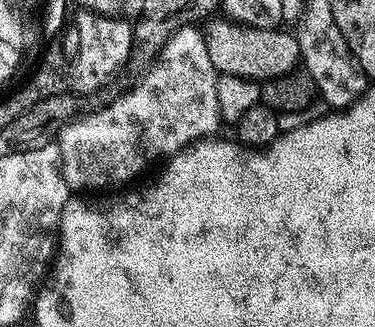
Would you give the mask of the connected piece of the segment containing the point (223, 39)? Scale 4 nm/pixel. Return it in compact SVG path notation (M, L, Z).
M225 18L220 19L210 19L203 28L207 54L218 74L264 82L286 76L301 64L299 42L292 31L281 32L280 27L247 28Z

